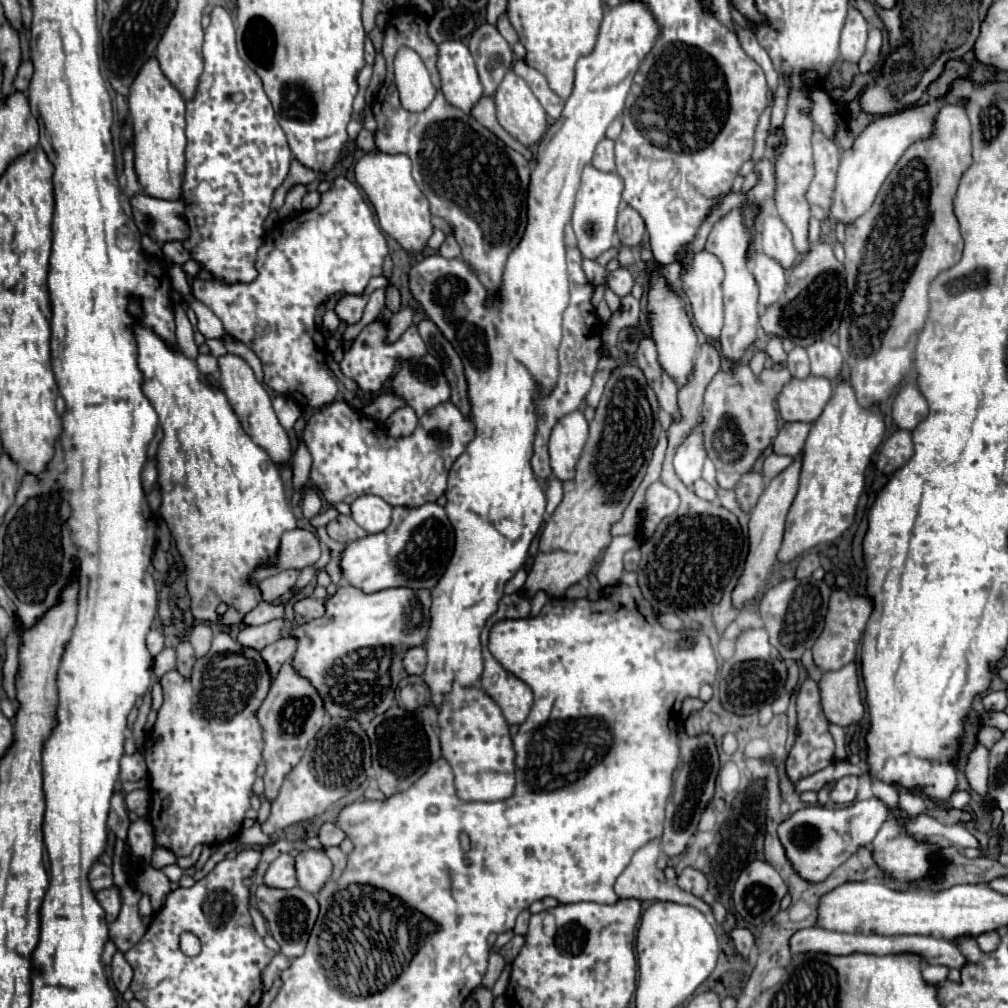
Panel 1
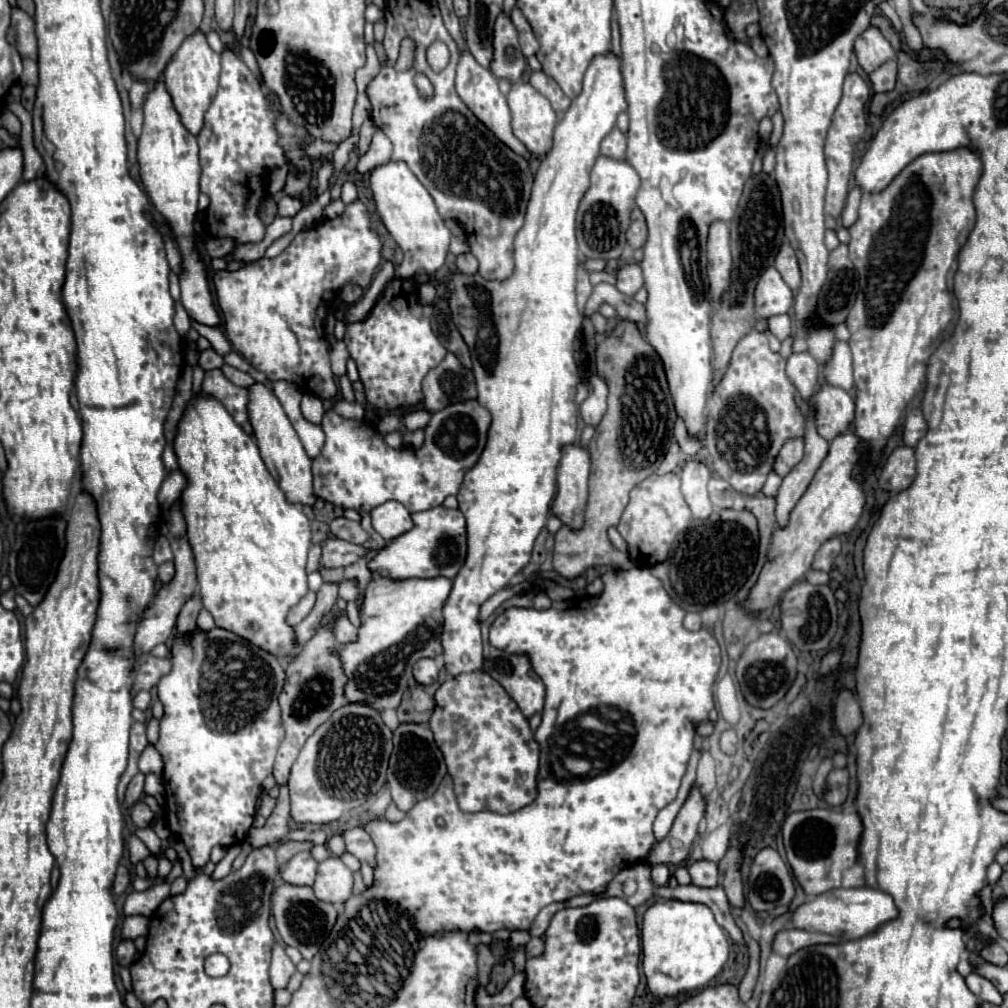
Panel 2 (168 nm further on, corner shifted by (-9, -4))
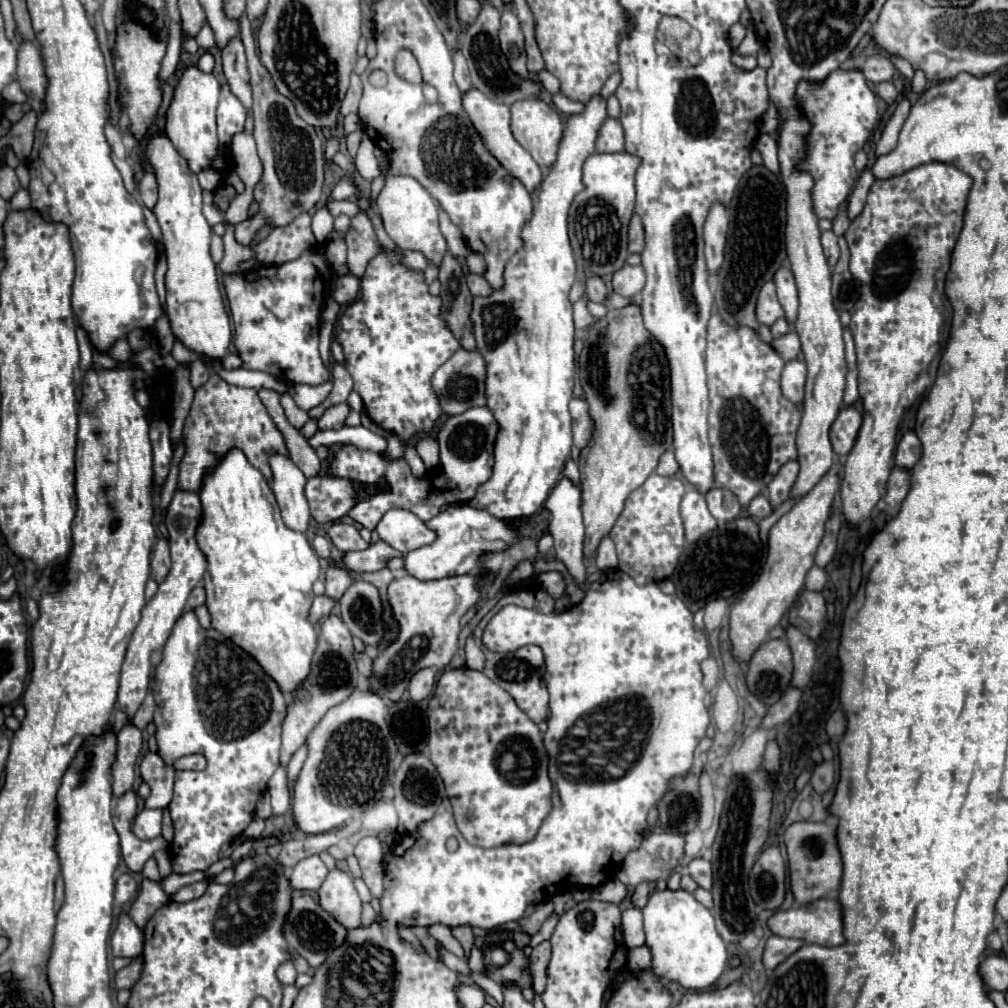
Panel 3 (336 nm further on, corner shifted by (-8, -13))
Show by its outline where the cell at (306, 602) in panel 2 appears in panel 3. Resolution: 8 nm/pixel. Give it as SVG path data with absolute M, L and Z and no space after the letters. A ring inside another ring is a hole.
M316 596L314 602L312 602L312 608L310 608L310 616L308 616L308 620L310 620L312 624L318 624L322 618L326 618L326 616L334 610L334 606L336 606L336 600L326 598L326 596Z

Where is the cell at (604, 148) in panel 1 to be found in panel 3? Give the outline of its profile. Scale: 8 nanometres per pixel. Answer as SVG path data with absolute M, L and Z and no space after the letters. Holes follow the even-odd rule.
M608 118L600 130L600 138L596 142L596 152L600 154L612 154L624 150L624 134L618 120Z

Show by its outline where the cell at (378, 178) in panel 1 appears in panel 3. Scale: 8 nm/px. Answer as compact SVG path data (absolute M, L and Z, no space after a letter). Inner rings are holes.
M386 176L384 188L376 198L376 206L388 236L402 250L418 250L430 264L440 266L446 254L446 240L438 228L438 208L432 196L412 176Z

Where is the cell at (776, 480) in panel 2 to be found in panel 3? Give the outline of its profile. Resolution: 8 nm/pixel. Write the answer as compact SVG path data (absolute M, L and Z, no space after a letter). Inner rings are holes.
M758 494L758 496L750 502L748 512L750 512L750 516L754 516L754 518L764 518L764 516L768 516L768 514L772 512L772 504L770 504L770 500L768 500L764 494Z

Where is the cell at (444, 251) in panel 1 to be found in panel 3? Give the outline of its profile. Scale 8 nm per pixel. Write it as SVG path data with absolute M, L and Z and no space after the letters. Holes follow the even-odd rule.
M468 274L466 282L468 282L468 288L470 288L472 296L484 296L484 294L492 292L492 288L488 286L488 282L480 274Z

